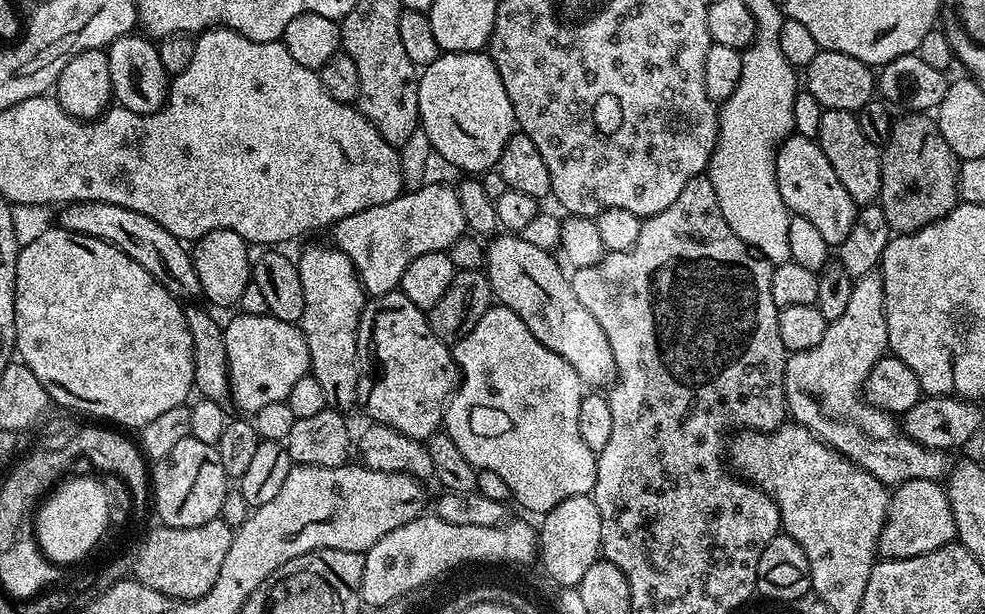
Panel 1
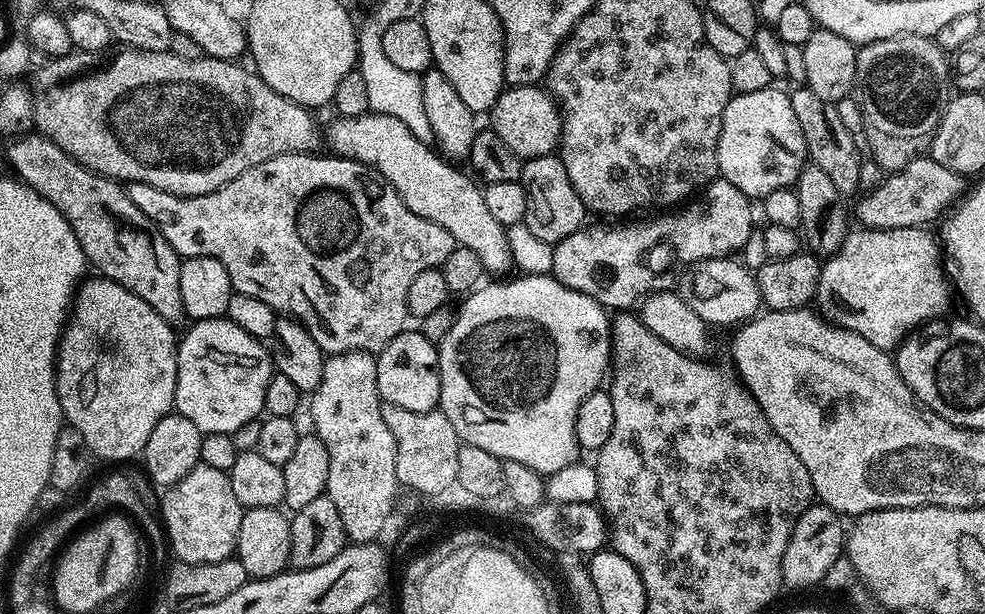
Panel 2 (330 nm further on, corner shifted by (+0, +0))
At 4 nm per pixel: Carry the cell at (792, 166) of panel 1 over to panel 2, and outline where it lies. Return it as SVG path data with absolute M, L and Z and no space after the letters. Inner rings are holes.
M776 87L754 90L754 94L733 95L722 114L719 175L750 198L762 198L774 190L792 188L809 163L806 138L802 138L802 126L798 126L794 106L790 106L790 95Z

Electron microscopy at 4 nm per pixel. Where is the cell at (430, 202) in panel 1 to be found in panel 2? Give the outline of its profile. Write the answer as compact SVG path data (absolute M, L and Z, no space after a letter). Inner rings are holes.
M287 152L285 156L270 158L250 170L246 170L238 178L234 178L226 186L214 190L205 196L175 196L169 192L158 190L149 184L128 184L126 191L128 197L156 223L156 228L170 242L170 246L181 258L189 256L209 256L218 258L222 266L226 266L226 274L230 274L233 292L250 294L250 298L262 298L266 306L270 306L277 314L287 314L295 318L312 331L314 342L325 354L335 354L337 352L371 352L379 354L388 343L399 334L405 331L404 320L409 319L408 307L406 306L406 293L410 290L410 282L414 282L417 274L422 274L422 270L439 268L450 258L450 254L458 246L456 239L438 222L430 222L418 214L414 214L402 202L402 198L396 193L396 188L386 177L381 176L374 168L358 162L357 160L346 160L343 156L327 154L328 156L316 156L317 154L305 154L302 152Z

